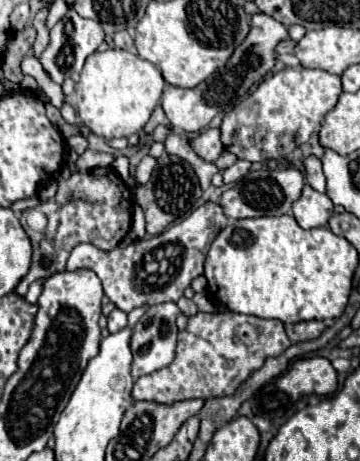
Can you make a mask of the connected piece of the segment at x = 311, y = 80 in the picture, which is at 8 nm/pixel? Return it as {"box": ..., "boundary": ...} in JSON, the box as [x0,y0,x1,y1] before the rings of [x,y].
{"box":[219,65,343,163],"boundary":[[[301,65],[285,67],[275,75],[267,77],[265,81],[261,81],[261,85],[249,95],[249,99],[245,99],[245,103],[239,103],[229,113],[225,113],[219,127],[221,143],[225,151],[233,153],[237,159],[245,159],[251,163],[267,161],[267,159],[283,159],[311,137],[311,133],[321,125],[325,113],[337,105],[341,91],[343,91],[341,79],[337,75],[331,75],[323,69],[305,69]]]}

